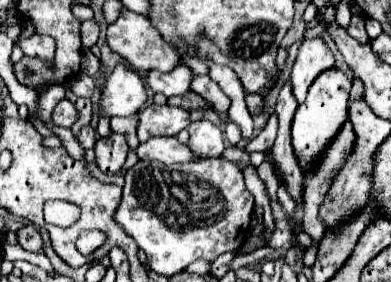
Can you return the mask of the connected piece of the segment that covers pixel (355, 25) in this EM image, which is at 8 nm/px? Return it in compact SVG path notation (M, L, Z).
M353 16L353 20L351 20L351 26L347 28L349 30L349 34L355 38L359 43L365 44L368 42L369 37L365 30L365 22L359 18L359 16Z

